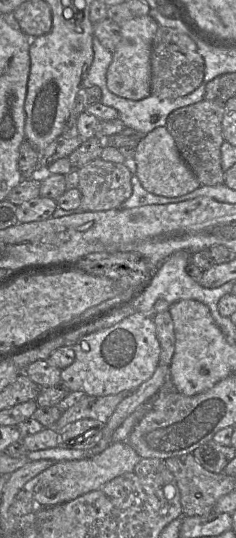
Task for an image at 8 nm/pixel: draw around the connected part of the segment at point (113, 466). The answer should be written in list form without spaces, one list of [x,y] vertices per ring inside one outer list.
[[[127,441],[113,442],[91,458],[55,462],[26,482],[23,489],[32,495],[37,507],[51,507],[98,490],[114,478],[131,472],[140,460],[141,457]]]

